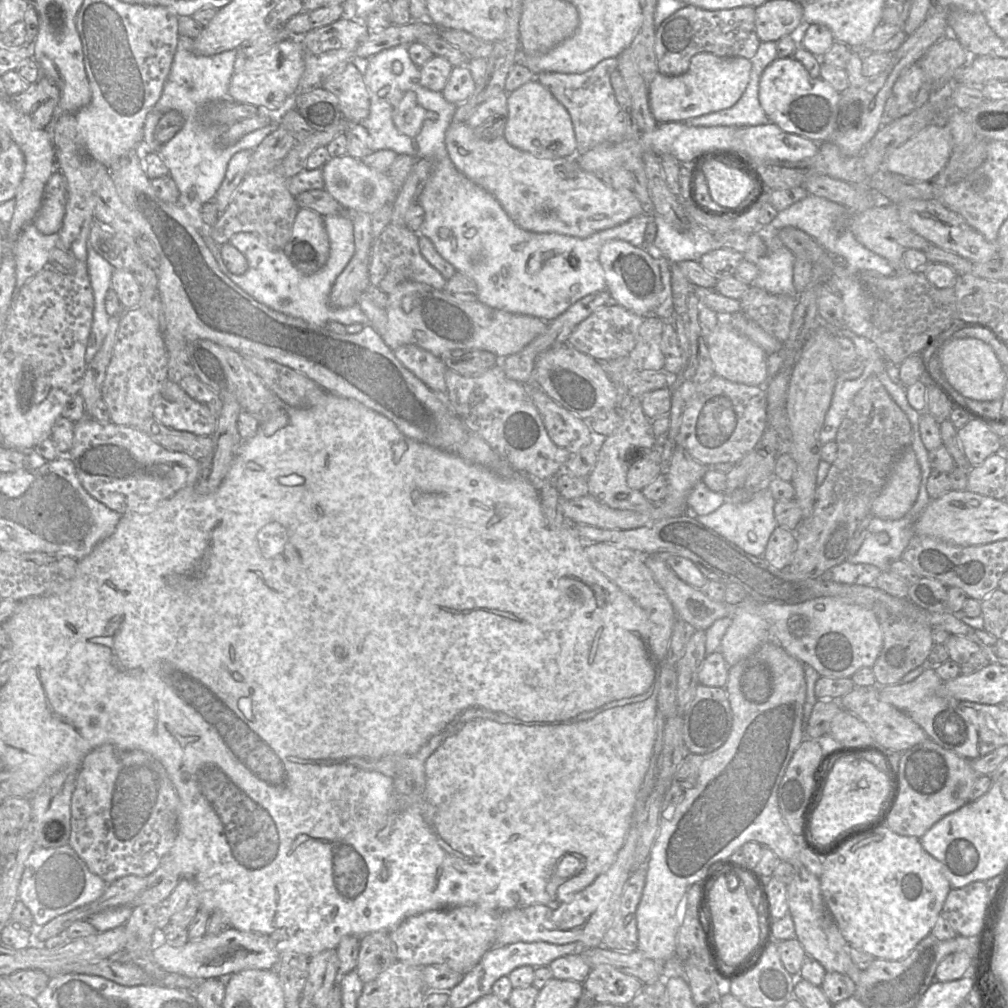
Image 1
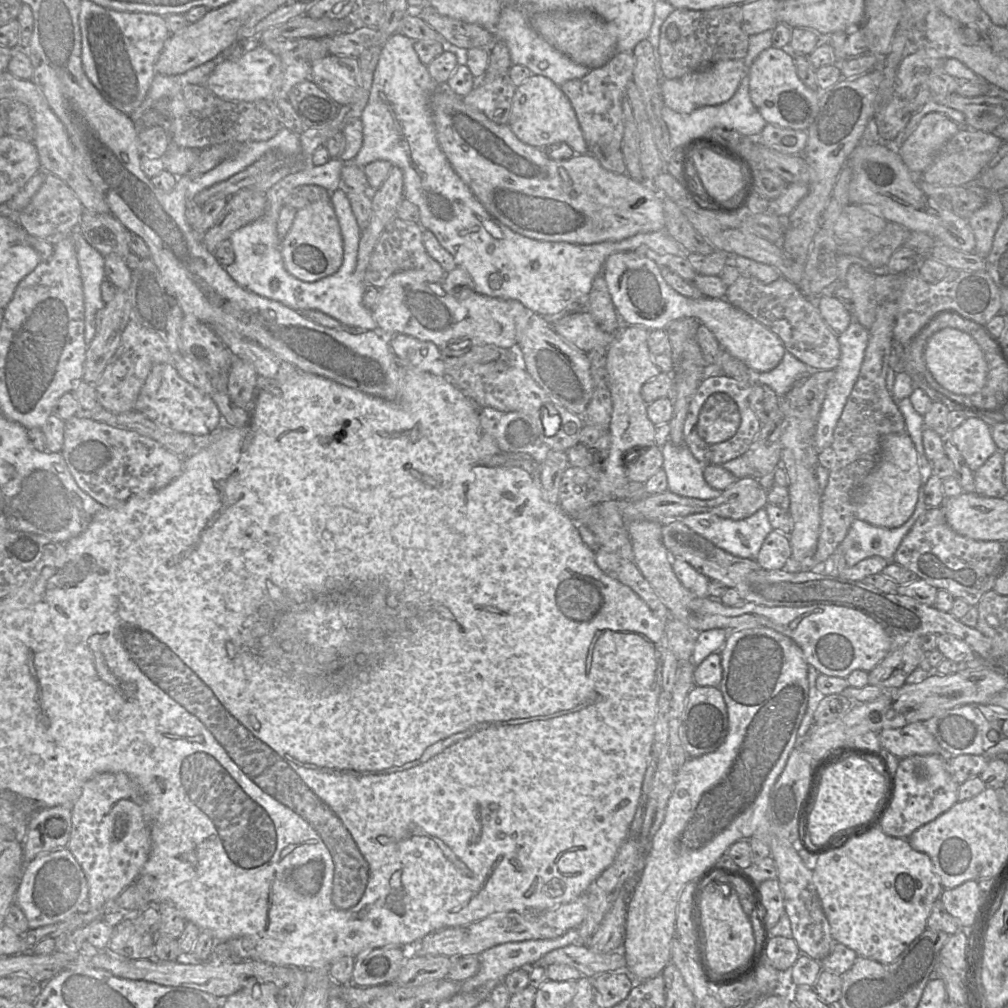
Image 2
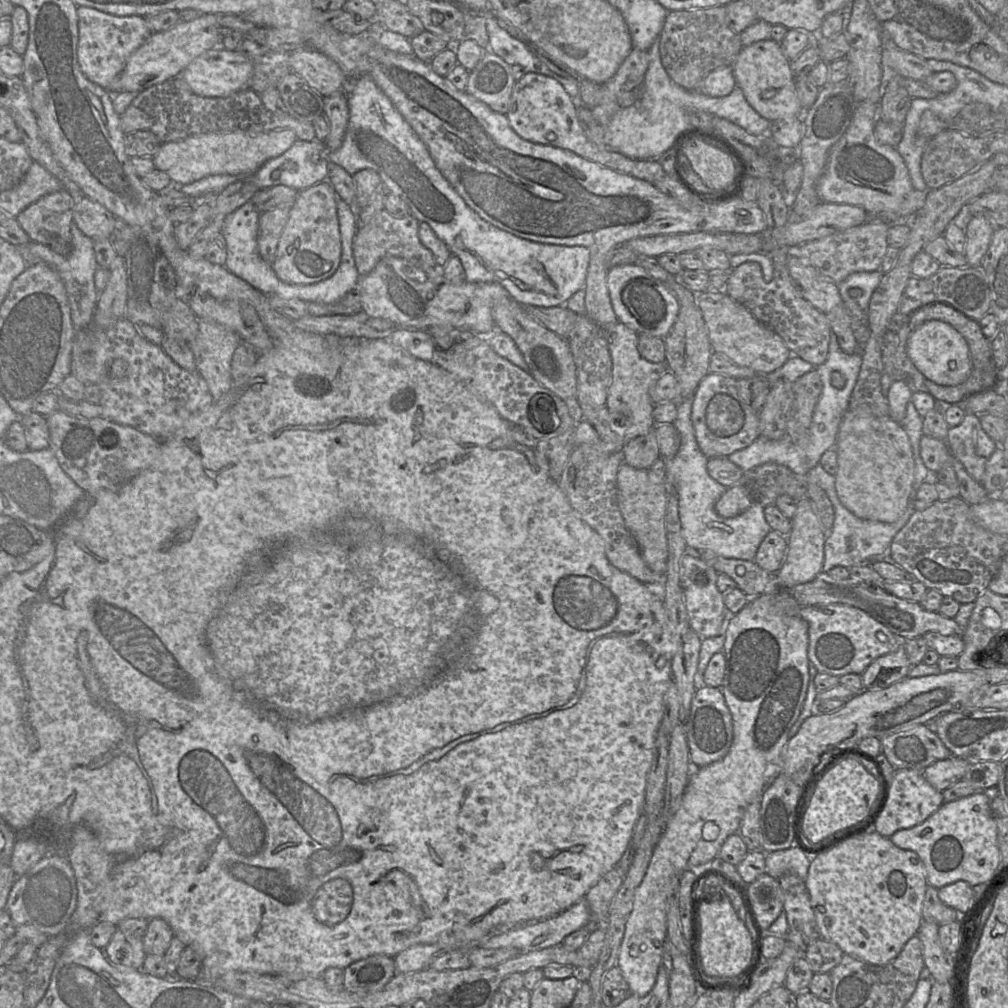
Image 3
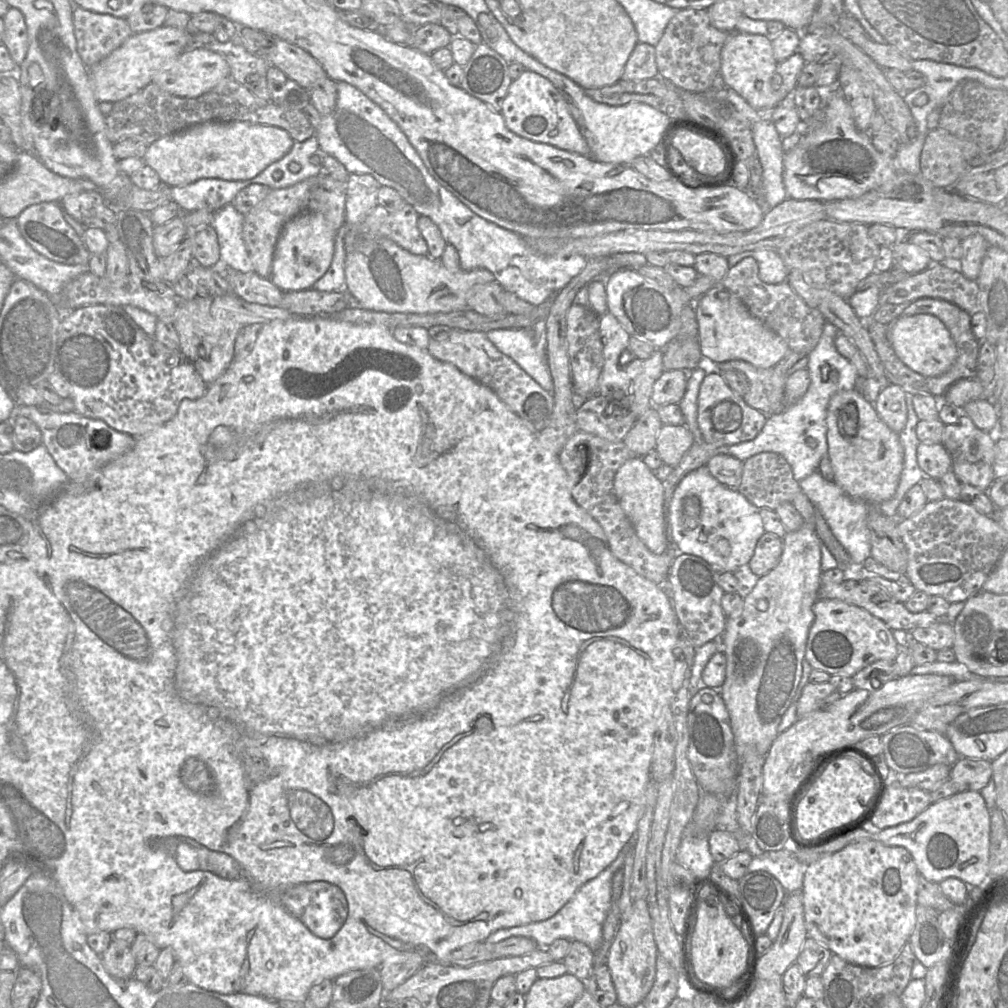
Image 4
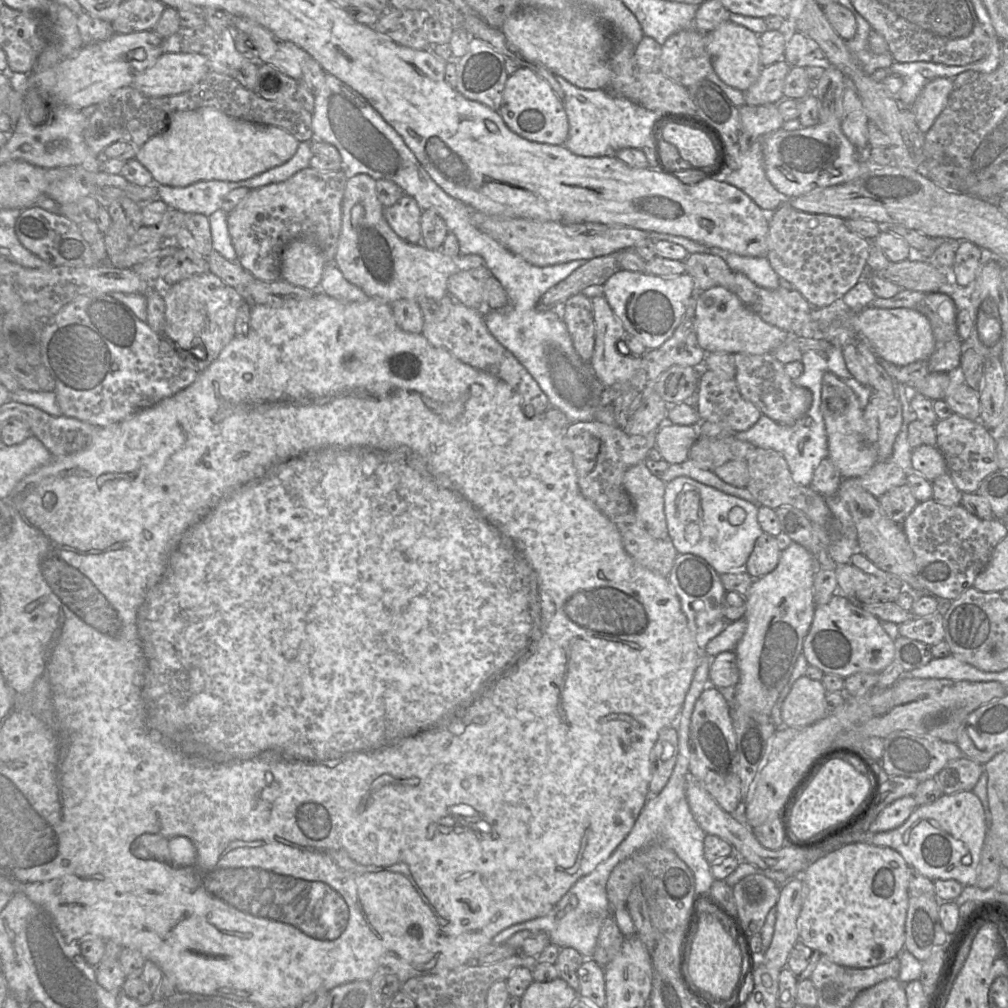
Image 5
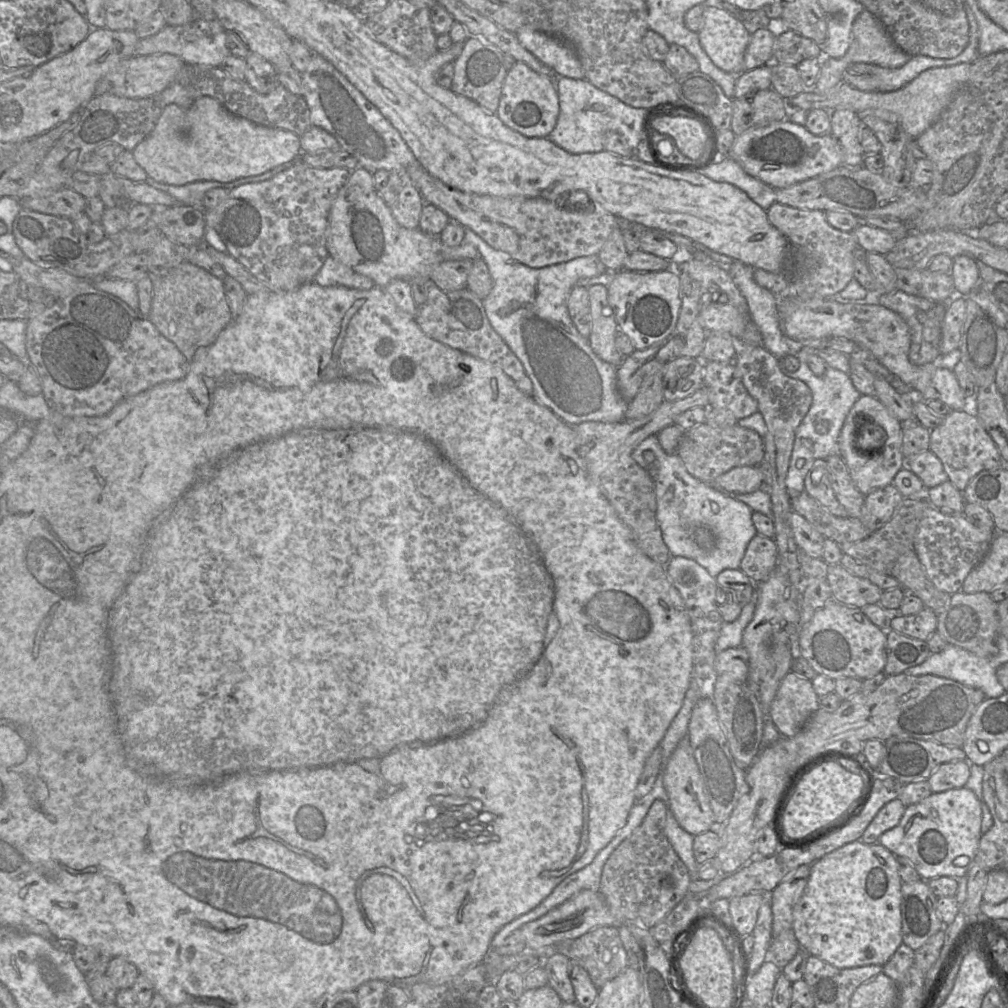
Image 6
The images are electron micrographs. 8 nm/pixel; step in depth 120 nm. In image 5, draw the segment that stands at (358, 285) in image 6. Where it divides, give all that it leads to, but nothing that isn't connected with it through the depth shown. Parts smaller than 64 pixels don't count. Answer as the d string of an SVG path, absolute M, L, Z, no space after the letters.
M335 263L325 266L318 291L343 302L364 302L369 298L345 279Z

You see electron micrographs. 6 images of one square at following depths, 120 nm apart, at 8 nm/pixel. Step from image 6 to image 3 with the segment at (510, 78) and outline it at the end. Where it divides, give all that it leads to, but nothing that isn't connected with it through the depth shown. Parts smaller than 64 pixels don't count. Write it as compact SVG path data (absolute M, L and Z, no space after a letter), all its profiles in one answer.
M528 72L516 81L506 114L512 129L523 139L533 143L567 149L575 154L608 167L616 172L655 183L667 174L657 160L634 160L607 146L598 146L585 134L577 115L577 101L554 78Z

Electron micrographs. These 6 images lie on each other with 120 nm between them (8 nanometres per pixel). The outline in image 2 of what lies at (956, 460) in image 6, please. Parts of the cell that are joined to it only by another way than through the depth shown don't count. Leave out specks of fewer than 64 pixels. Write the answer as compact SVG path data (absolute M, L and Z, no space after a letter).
M966 418L961 425L949 431L948 437L973 472L998 451L992 438L991 426L980 418Z

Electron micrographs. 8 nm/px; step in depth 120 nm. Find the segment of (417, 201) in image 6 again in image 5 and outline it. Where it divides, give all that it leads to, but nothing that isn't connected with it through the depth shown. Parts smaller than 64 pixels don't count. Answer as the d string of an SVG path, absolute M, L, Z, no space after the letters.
M404 194L394 205L383 209L383 216L392 230L410 244L422 242L421 213L417 201L407 194Z

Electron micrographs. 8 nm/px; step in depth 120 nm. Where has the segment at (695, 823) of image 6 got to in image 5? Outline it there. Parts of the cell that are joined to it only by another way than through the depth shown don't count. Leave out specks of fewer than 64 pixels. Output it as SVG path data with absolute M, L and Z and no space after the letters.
M691 777L685 788L686 799L694 819L706 834L718 836L729 843L741 860L746 861L761 870L784 871L794 861L805 861L805 850L784 845L777 850L764 848L756 839L750 828L741 818L740 814L725 812L710 794L695 782Z

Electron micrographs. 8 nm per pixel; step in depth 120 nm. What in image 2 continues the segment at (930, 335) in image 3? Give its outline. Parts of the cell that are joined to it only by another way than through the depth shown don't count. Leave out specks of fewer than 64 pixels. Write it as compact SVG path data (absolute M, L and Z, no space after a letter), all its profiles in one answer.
M944 328L933 334L924 351L925 364L935 380L954 394L972 395L986 383L987 363L975 339L954 328Z

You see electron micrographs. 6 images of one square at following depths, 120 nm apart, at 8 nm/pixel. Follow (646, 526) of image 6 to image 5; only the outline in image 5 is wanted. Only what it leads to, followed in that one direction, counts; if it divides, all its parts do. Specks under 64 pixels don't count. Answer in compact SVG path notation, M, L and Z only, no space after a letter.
M596 420L579 421L570 423L564 435L564 444L572 454L580 492L616 526L625 551L644 568L668 577L679 553L670 539L657 539L647 531L638 519L623 483L624 474L630 467L644 463L648 451L655 445L656 432L628 435L621 428Z

